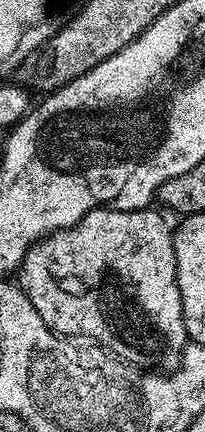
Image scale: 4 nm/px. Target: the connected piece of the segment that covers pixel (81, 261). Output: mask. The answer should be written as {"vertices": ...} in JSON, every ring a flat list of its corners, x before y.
{"vertices":[[154,207,132,211,103,208,88,211,77,225,59,229,34,244,24,255,16,281,32,307,36,307,40,319,44,319,45,324,50,321,47,327,53,333,58,334,61,329,90,329,90,333,98,333,95,341,105,345,127,365,142,371,155,367,173,371,182,364,188,338,176,279,174,235,172,225]]}

